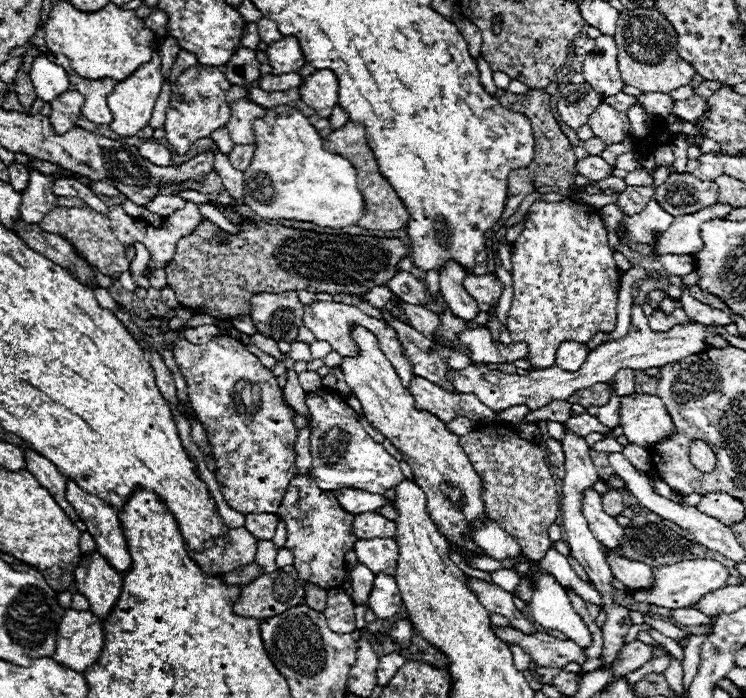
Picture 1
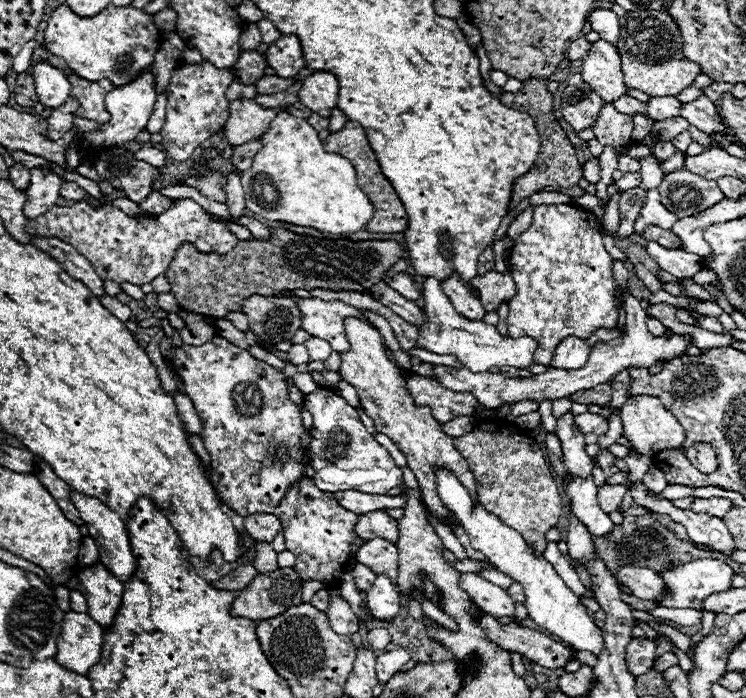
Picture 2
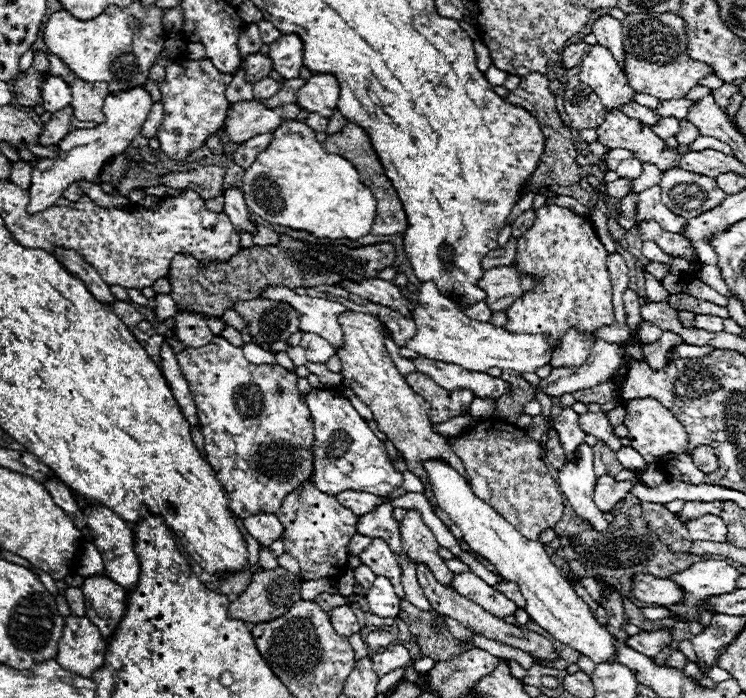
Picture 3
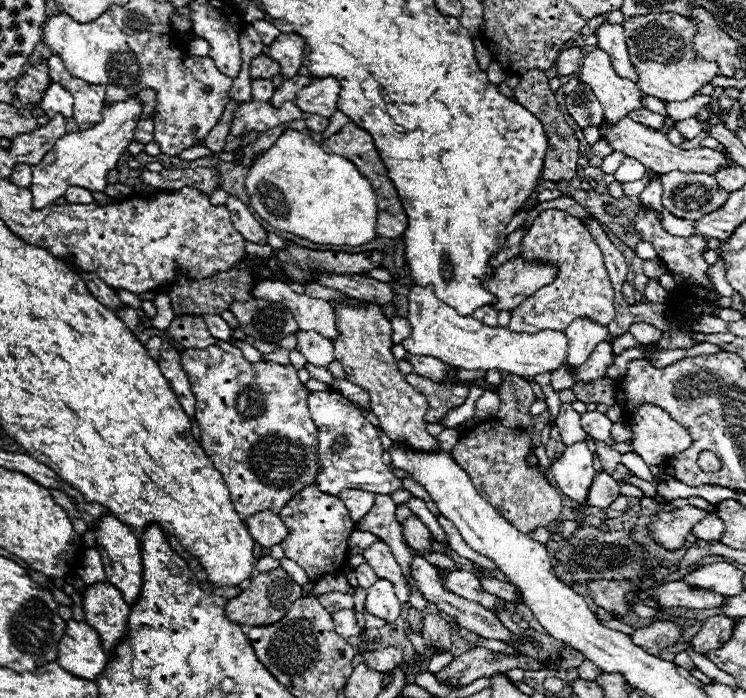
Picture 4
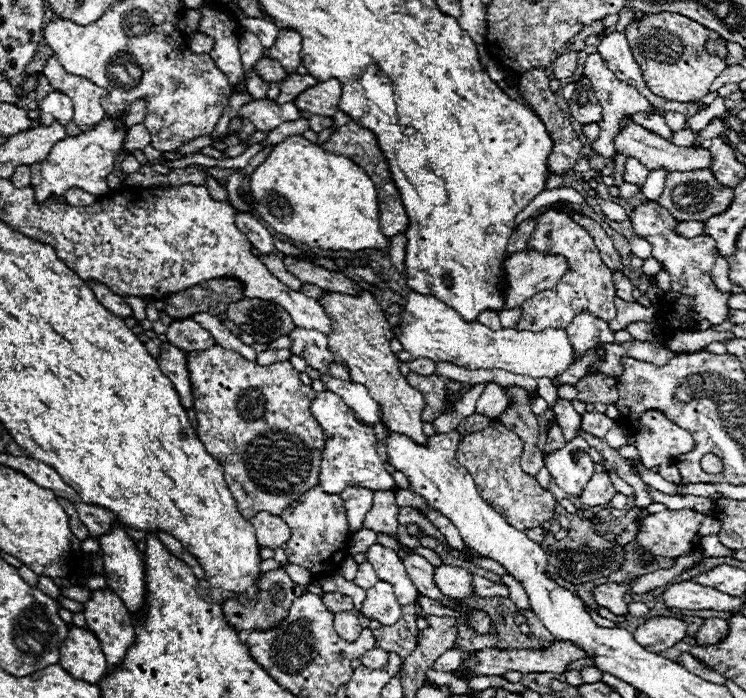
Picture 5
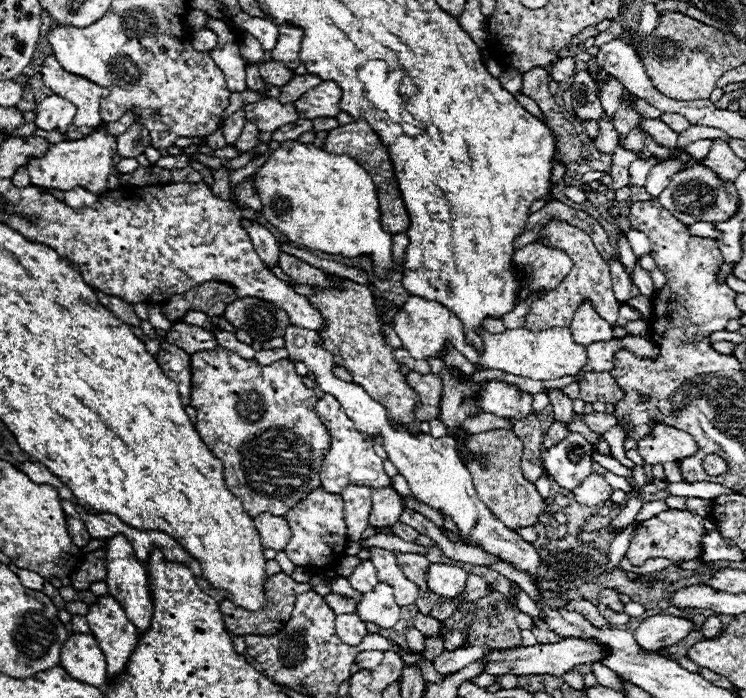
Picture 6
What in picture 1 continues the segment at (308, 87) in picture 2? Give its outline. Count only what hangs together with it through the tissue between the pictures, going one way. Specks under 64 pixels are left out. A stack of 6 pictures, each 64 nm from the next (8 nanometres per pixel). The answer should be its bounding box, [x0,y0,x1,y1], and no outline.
[300,70,338,118]

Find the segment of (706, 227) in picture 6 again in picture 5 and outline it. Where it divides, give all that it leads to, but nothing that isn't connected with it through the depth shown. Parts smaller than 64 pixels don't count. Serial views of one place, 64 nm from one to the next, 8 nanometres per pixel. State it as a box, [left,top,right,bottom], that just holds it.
[676,220,704,238]

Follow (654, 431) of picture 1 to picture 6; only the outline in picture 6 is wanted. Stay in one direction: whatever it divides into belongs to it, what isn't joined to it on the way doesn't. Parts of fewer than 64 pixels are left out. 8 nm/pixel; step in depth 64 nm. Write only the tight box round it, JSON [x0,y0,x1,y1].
[638,422,698,484]

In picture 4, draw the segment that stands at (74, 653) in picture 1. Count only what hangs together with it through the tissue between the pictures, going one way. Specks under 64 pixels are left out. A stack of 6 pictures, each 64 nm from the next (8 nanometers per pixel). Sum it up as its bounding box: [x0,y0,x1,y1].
[56,620,108,680]

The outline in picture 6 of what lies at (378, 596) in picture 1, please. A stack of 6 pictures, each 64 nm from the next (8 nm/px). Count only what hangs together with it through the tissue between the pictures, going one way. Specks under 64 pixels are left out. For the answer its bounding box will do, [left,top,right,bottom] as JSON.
[356,582,400,628]

